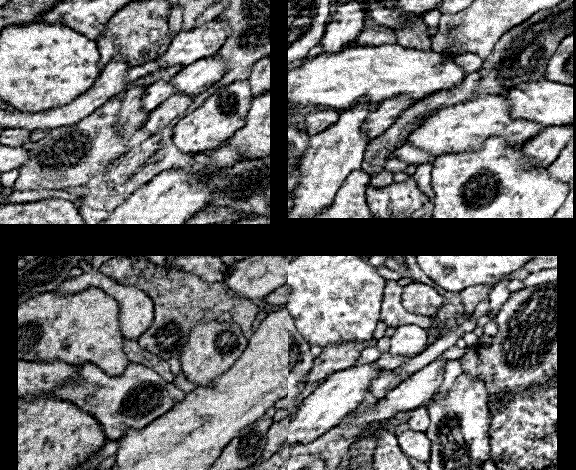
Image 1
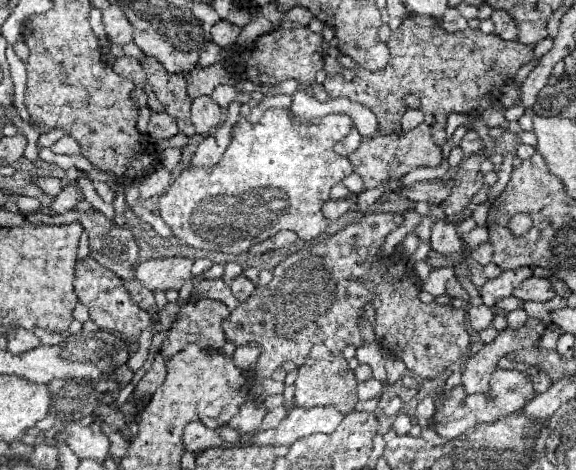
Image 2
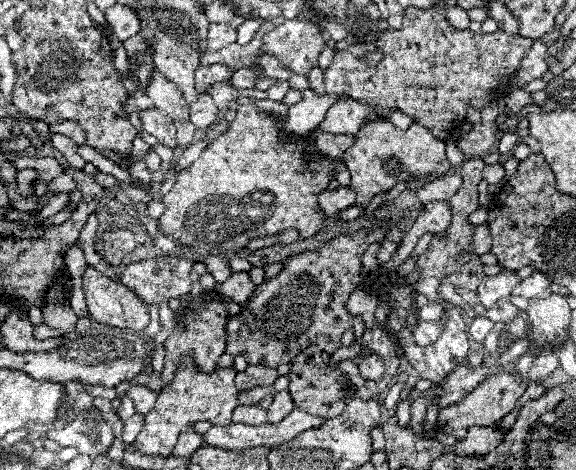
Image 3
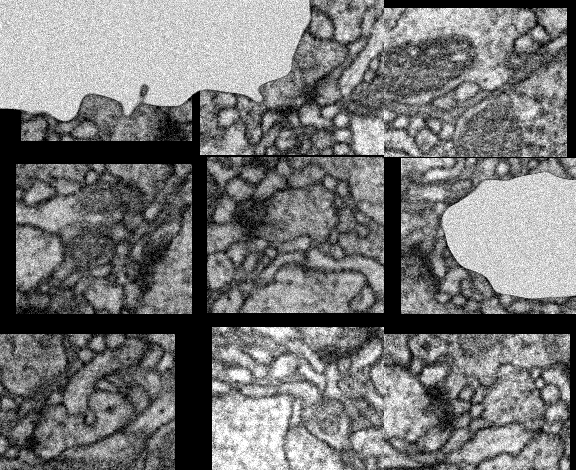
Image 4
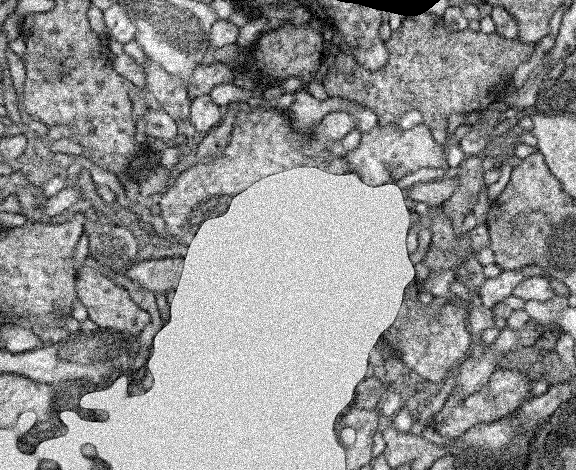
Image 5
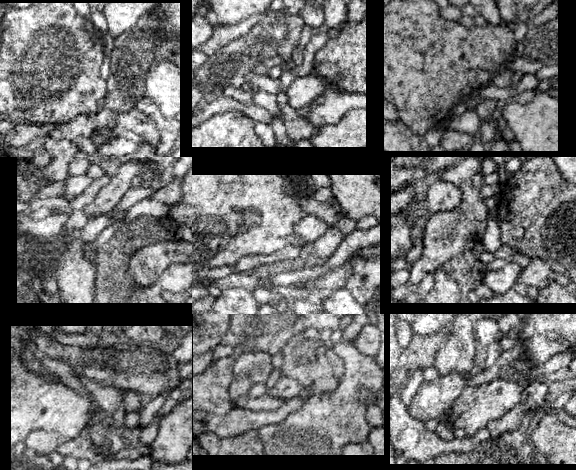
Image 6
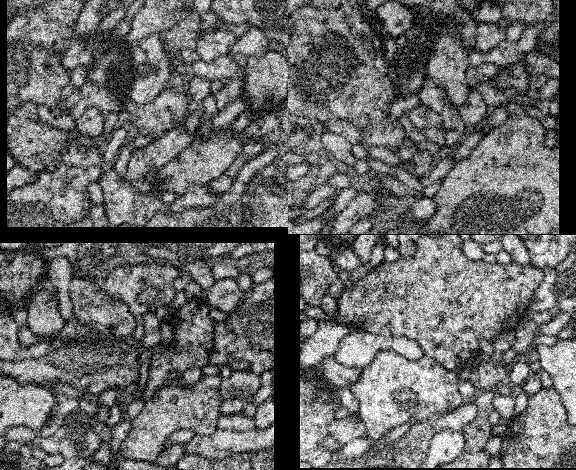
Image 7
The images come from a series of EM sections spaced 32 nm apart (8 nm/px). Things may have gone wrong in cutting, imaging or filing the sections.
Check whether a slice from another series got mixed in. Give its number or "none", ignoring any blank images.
1

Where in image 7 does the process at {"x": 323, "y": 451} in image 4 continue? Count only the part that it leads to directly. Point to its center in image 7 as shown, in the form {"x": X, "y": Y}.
{"x": 111, "y": 318}

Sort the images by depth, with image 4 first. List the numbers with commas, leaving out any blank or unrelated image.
4, 2, 5, 3, 7, 6

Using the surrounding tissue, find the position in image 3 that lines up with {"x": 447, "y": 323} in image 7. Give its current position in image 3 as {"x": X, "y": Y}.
{"x": 435, "y": 91}

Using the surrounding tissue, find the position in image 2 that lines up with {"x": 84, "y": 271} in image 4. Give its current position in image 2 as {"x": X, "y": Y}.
{"x": 68, "y": 421}

